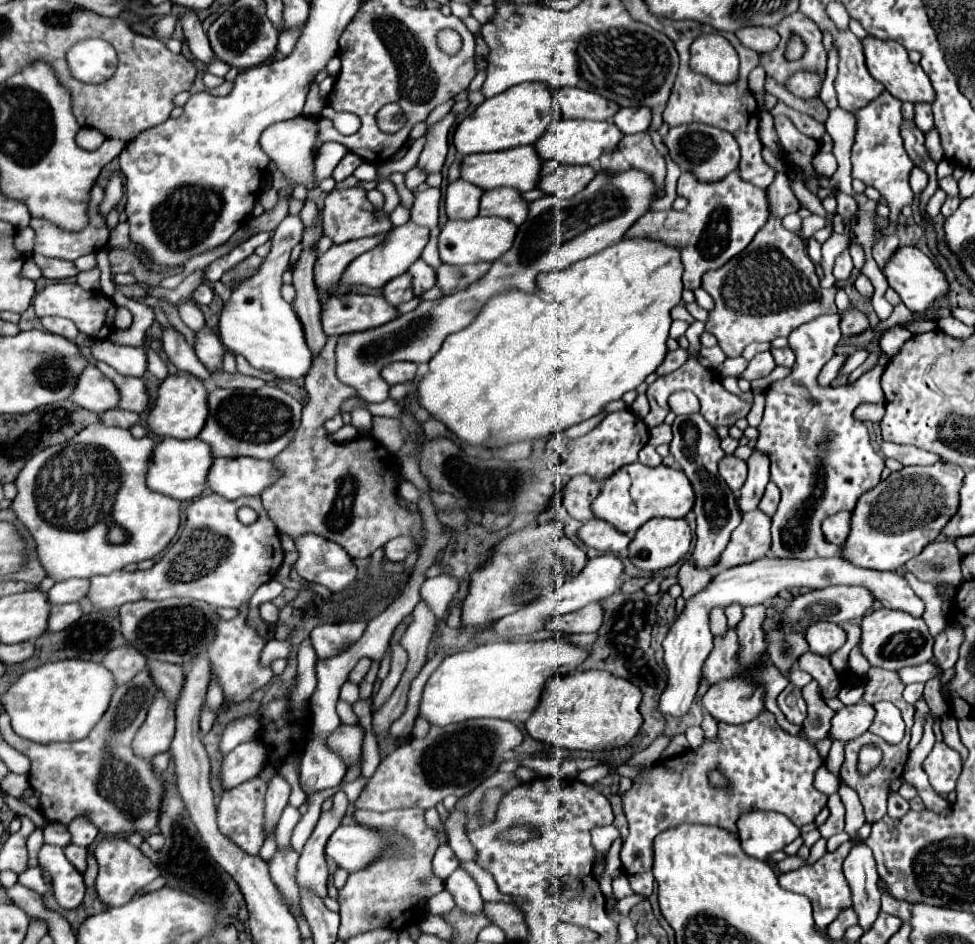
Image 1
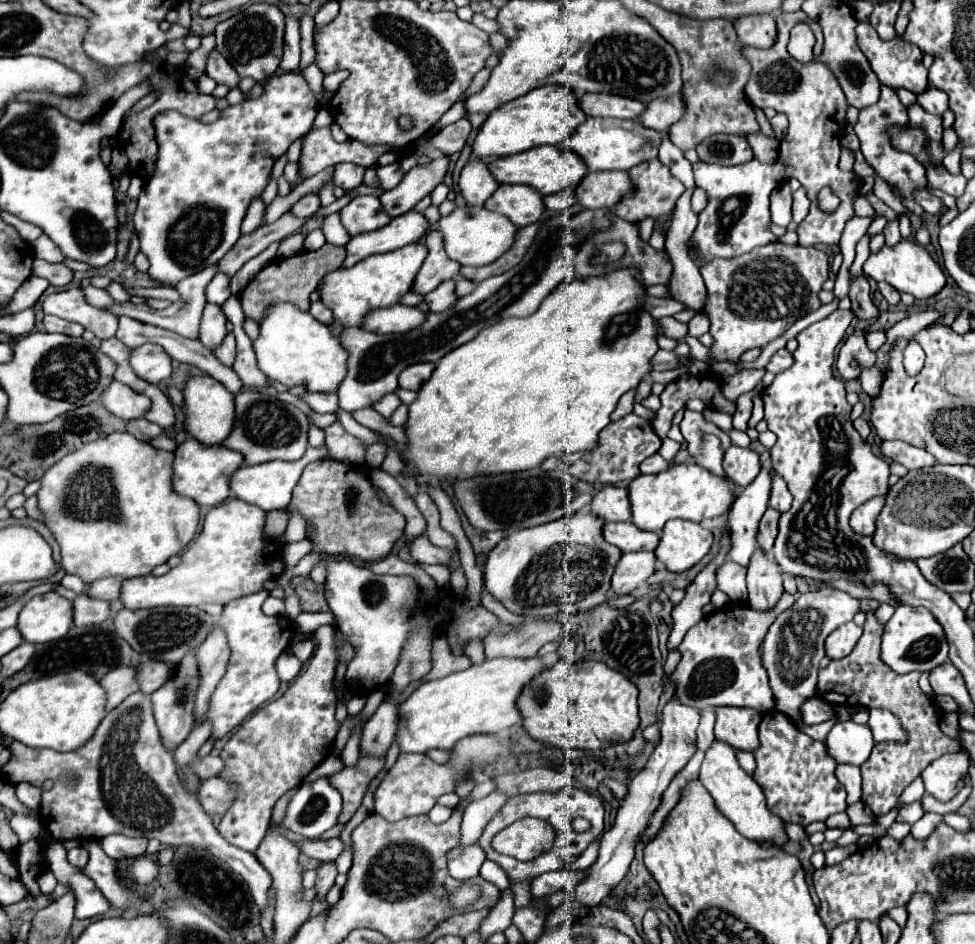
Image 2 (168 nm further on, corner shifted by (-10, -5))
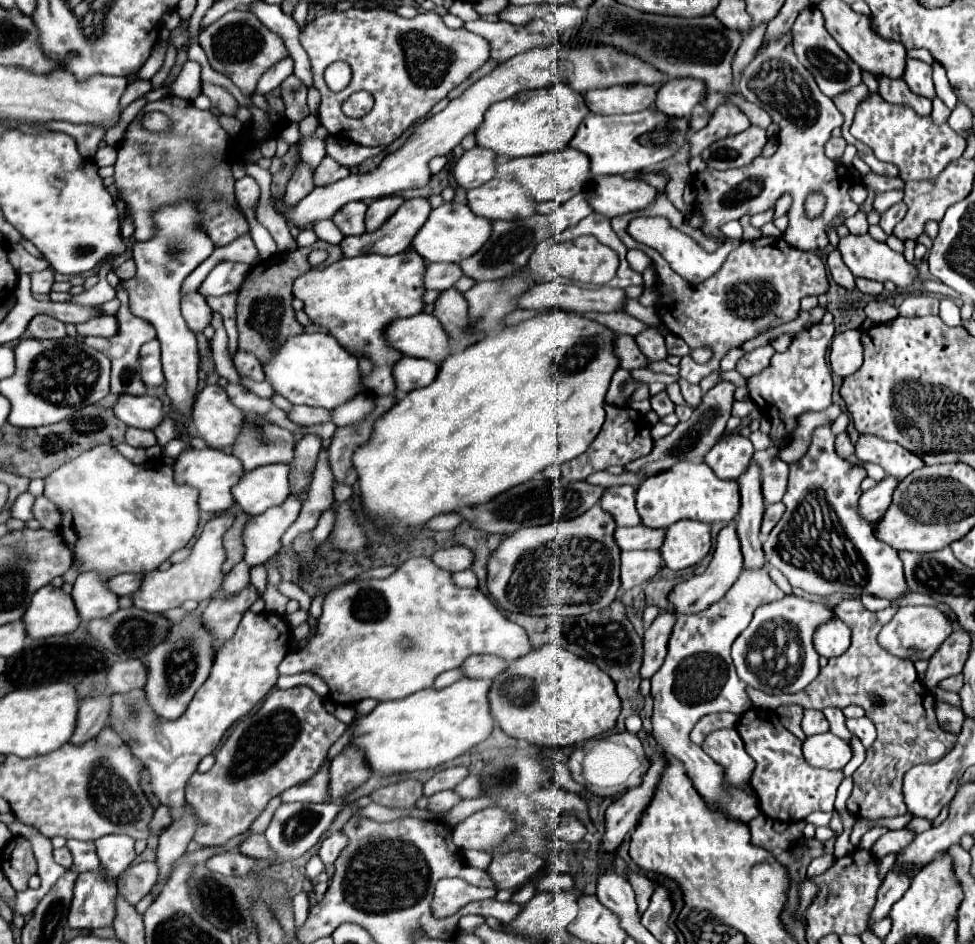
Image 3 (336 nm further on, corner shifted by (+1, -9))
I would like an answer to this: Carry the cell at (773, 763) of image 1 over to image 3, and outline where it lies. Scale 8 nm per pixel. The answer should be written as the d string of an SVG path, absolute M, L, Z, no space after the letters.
M748 709L740 717L736 729L746 745L746 753L756 761L750 783L756 791L758 805L766 817L782 823L796 823L804 821L814 811L830 813L834 809L836 791L844 777L842 771L810 767L802 755L802 741L782 727L774 711Z

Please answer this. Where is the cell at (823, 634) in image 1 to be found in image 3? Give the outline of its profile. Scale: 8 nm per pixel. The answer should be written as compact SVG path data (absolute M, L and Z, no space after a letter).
M832 619L822 625L822 629L816 631L814 635L814 647L818 655L832 659L844 653L850 647L850 629L846 627L844 621Z

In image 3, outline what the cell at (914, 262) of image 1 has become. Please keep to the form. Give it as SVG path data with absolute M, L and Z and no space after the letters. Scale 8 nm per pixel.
M848 235L844 239L840 239L838 251L842 253L844 263L848 265L848 269L854 273L854 277L864 277L864 279L872 279L872 281L892 281L898 289L910 289L916 279L918 279L918 267L914 263L908 263L904 259L902 253L892 251L886 243L880 243L876 239L872 239L870 235Z

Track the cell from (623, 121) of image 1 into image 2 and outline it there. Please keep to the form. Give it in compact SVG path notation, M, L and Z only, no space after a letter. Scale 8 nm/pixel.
M679 91L679 93L669 95L669 97L657 97L657 99L653 99L647 105L645 113L639 117L639 121L643 125L653 127L653 129L667 131L683 115L685 115L685 99L683 99L683 95Z

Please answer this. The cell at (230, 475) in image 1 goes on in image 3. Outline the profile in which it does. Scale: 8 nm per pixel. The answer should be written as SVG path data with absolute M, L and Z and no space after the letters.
M284 463L264 465L246 471L242 479L232 487L234 501L248 515L260 515L270 507L282 505L290 493L288 485L290 467Z

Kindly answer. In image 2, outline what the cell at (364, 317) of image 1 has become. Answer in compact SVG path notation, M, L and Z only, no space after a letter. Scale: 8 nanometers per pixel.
M395 305L389 309L375 309L365 317L363 329L371 333L409 333L411 329L425 323L427 313L423 313L419 307L407 307L407 305Z

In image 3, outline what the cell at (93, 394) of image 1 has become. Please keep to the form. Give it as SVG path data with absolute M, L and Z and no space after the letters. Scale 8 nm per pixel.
M120 395L118 401L112 405L112 409L122 423L138 429L154 429L164 417L162 401L150 395L142 395L142 397Z

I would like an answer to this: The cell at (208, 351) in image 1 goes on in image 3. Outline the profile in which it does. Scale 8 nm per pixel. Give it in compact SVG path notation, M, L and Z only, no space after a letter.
M192 293L182 299L182 317L192 333L202 333L212 321L212 309L200 293Z

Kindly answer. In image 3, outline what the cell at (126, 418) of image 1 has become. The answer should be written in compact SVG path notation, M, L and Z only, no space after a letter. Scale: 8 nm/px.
M128 427L126 429L126 443L132 445L132 447L152 447L156 443L156 437L152 431L146 431L146 429L136 429L136 427Z

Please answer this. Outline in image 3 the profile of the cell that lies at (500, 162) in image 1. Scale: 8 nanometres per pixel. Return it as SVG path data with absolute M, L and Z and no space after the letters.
M566 147L564 151L558 151L558 153L542 153L542 155L532 155L532 157L510 159L508 163L498 167L496 177L522 183L530 191L534 201L566 203L570 197L582 193L584 187L588 187L588 183L590 183L590 161L584 153L580 153L572 147Z

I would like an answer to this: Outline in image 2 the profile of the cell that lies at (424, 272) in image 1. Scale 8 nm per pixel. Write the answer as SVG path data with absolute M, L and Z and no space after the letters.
M443 281L437 289L433 289L431 293L425 295L425 301L429 303L429 311L433 313L443 313L447 311L451 305L457 303L457 295L455 295L455 281Z

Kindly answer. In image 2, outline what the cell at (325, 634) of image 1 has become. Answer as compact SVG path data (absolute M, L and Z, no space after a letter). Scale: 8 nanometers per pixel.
M321 625L315 631L319 647L305 673L301 673L279 699L255 711L233 733L221 751L225 767L219 777L237 785L237 795L231 809L223 815L217 831L235 847L253 853L269 831L275 801L289 789L297 787L305 775L309 775L309 771L331 755L333 741L339 731L339 723L335 719L337 697L333 691L335 667L339 657L349 661L353 655L353 649L347 641L343 641L341 651L333 647L335 635L339 633L335 633L329 625Z

